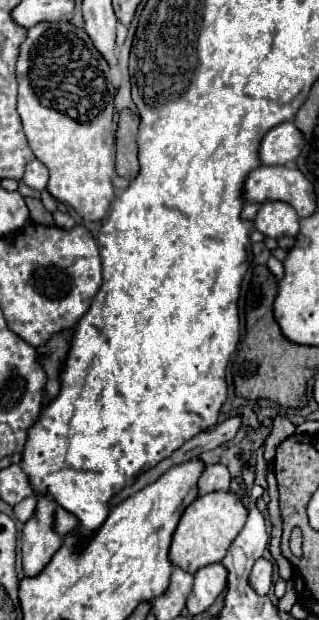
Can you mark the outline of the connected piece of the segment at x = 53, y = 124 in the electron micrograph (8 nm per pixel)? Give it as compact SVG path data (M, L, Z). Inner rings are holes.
M43 21L27 29L27 35L19 47L17 83L17 111L21 115L29 147L35 157L45 163L51 175L47 191L55 199L71 205L85 221L101 221L107 215L111 199L115 195L111 183L111 179L115 177L115 137L111 131L115 87L111 83L109 63L97 51L85 29L75 27L69 21Z

